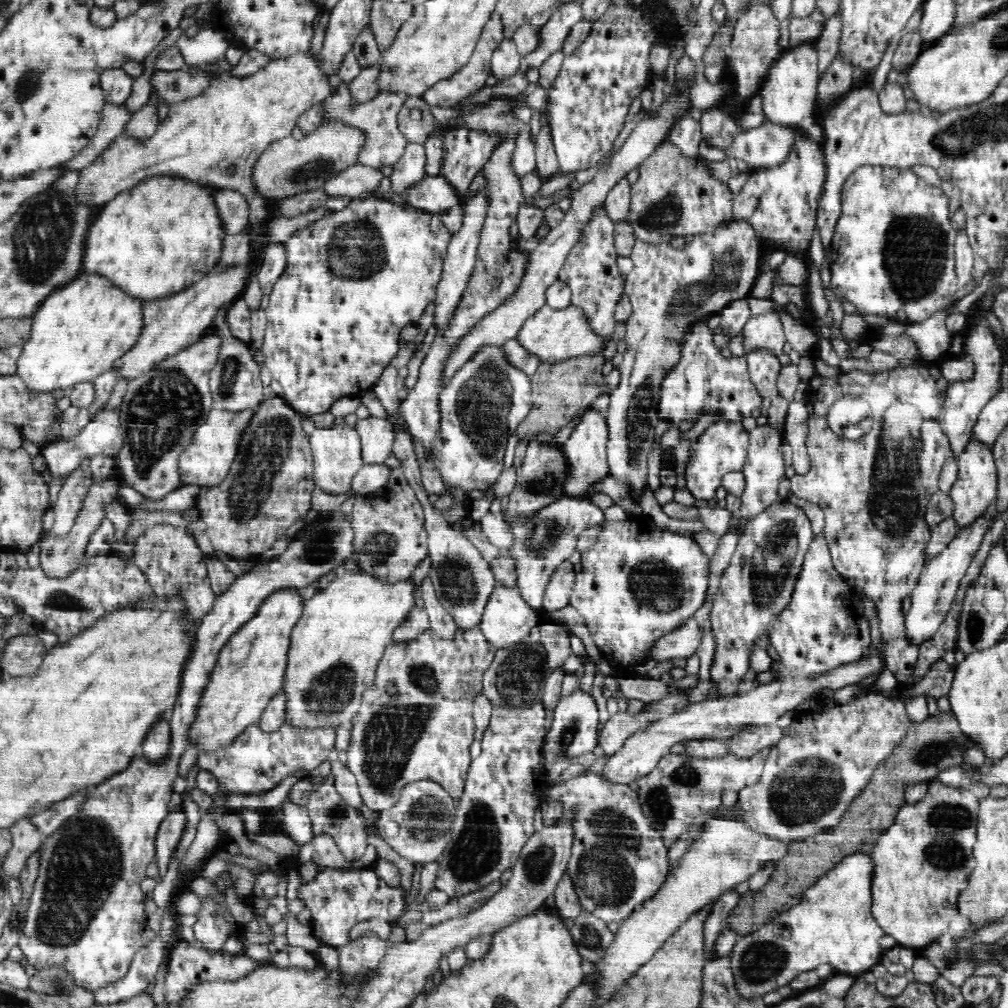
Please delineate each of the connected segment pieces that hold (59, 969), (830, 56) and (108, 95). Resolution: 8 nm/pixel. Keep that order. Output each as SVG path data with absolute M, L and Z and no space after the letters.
M61 964L37 969L30 977L29 989L42 995L62 997L68 1002L69 996L76 991L81 984L78 984L76 977Z
M837 14L832 17L821 29L817 46L817 70L818 80L822 79L828 72L830 66L838 57L838 38L840 38L840 19Z
M120 66L102 68L98 74L106 103L123 103L133 88L133 77Z

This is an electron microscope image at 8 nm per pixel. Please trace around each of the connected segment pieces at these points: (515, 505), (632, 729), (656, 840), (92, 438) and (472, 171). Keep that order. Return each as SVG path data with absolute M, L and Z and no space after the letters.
M529 441L524 462L517 468L517 483L509 494L507 512L509 514L532 514L538 508L554 502L564 494L564 483L571 475L570 461L562 445Z
M641 711L637 717L631 717L627 712L618 712L602 724L598 738L599 745L611 756L623 747L628 737L641 732L646 724L647 718L644 711Z
M590 768L590 770L586 769L583 774L580 774L580 776L564 778L564 780L560 778L560 782L547 784L543 790L543 797L546 801L559 802L562 804L562 821L572 829L571 857L569 858L567 871L569 872L571 879L574 881L574 886L576 887L577 895L581 902L582 911L588 912L606 923L621 922L625 921L631 913L642 904L642 902L651 899L657 894L664 883L664 876L666 876L667 846L663 839L663 834L657 827L656 821L644 812L639 790L632 790L628 785L628 782L610 780L607 777L607 774L605 774L605 769L594 770L593 768Z
M103 410L94 414L93 421L85 426L80 434L70 442L56 440L52 444L42 448L41 455L46 469L50 472L52 479L58 482L65 478L78 466L85 457L94 457L95 455L117 456L120 453L123 444L123 430L117 410Z
M462 127L446 129L442 137L441 175L464 200L474 178L488 162L490 150L494 148L494 137Z

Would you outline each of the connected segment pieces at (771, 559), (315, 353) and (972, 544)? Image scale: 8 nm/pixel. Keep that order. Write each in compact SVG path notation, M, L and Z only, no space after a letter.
M782 499L745 524L728 567L723 571L709 614L717 642L710 682L722 696L737 694L741 677L749 670L749 653L758 637L766 635L768 620L788 604L792 584L814 532L806 512Z
M379 197L352 199L349 207L342 212L326 214L321 220L308 225L306 228L298 229L292 236L292 240L286 242L288 249L288 268L284 274L274 283L270 292L268 309L265 310L268 318L266 332L262 336L262 350L266 356L265 365L271 371L271 376L282 386L283 398L292 408L302 412L305 416L311 417L313 414L328 412L330 406L344 398L344 396L361 395L365 391L371 390L375 382L380 378L382 371L396 356L400 346L400 330L408 324L419 324L419 319L435 301L437 286L441 281L441 274L445 263L453 233L440 221L440 216L424 211L424 209L413 208L402 204L395 198L388 202Z
M992 504L980 516L976 516L972 522L960 527L954 540L949 542L944 550L929 556L920 582L911 596L911 607L907 612L907 633L914 644L919 645L920 642L930 640L942 624L946 612L948 612L950 604L960 588L960 581L966 574L974 555L982 548L985 536L988 531L991 531L995 516L1000 511L1005 512L1006 510L999 510L997 505Z

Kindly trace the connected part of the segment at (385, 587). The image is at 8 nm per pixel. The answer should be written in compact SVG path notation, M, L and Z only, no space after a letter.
M344 569L326 588L306 600L304 614L292 633L288 675L283 688L290 697L288 723L296 727L349 725L358 712L363 693L373 687L375 673L386 647L395 643L394 631L416 608L420 584L421 581L413 576L396 582L384 582L362 569L358 572Z

